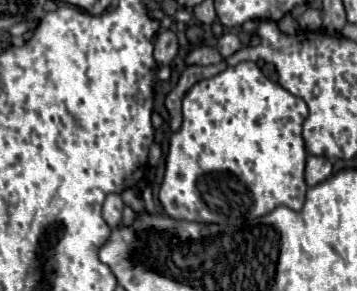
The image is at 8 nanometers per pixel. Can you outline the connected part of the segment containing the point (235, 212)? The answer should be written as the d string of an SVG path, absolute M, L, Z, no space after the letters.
M243 61L235 67L227 67L219 75L211 79L203 79L191 87L191 91L183 99L183 125L177 133L171 135L169 143L169 153L167 153L167 163L165 163L165 177L159 189L159 201L167 215L175 219L187 219L187 221L203 221L203 223L219 223L219 225L241 225L243 221L257 219L261 215L271 213L279 205L287 205L293 211L301 211L305 203L305 193L307 193L307 183L305 183L305 161L307 161L307 151L305 151L305 141L301 137L301 125L307 117L307 105L303 99L291 95L285 91L281 85L269 81L263 71L257 67L253 61Z

